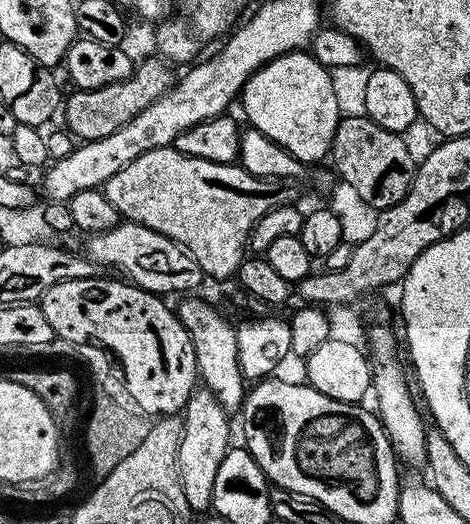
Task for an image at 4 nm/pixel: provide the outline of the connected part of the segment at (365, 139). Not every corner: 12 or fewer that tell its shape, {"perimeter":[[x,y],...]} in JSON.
{"perimeter":[[341,116],[331,168],[372,208],[389,209],[416,174],[401,134]]}

